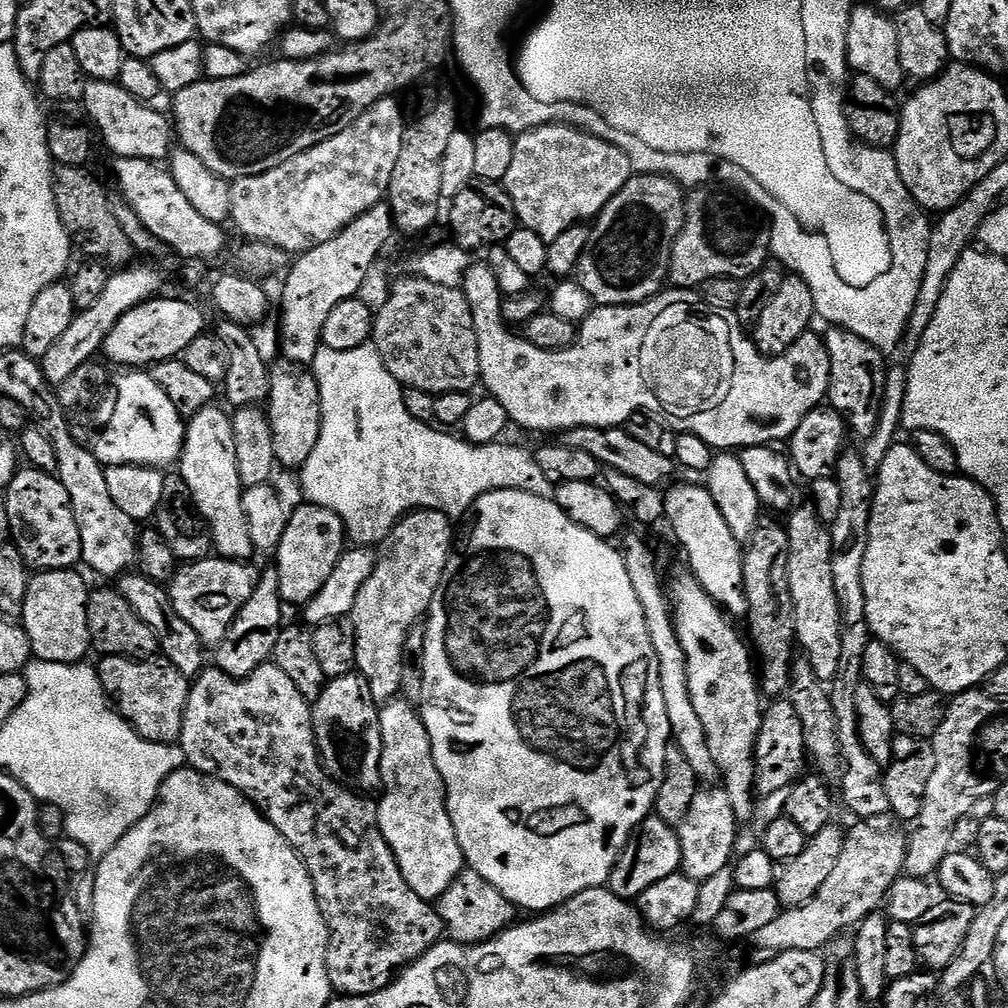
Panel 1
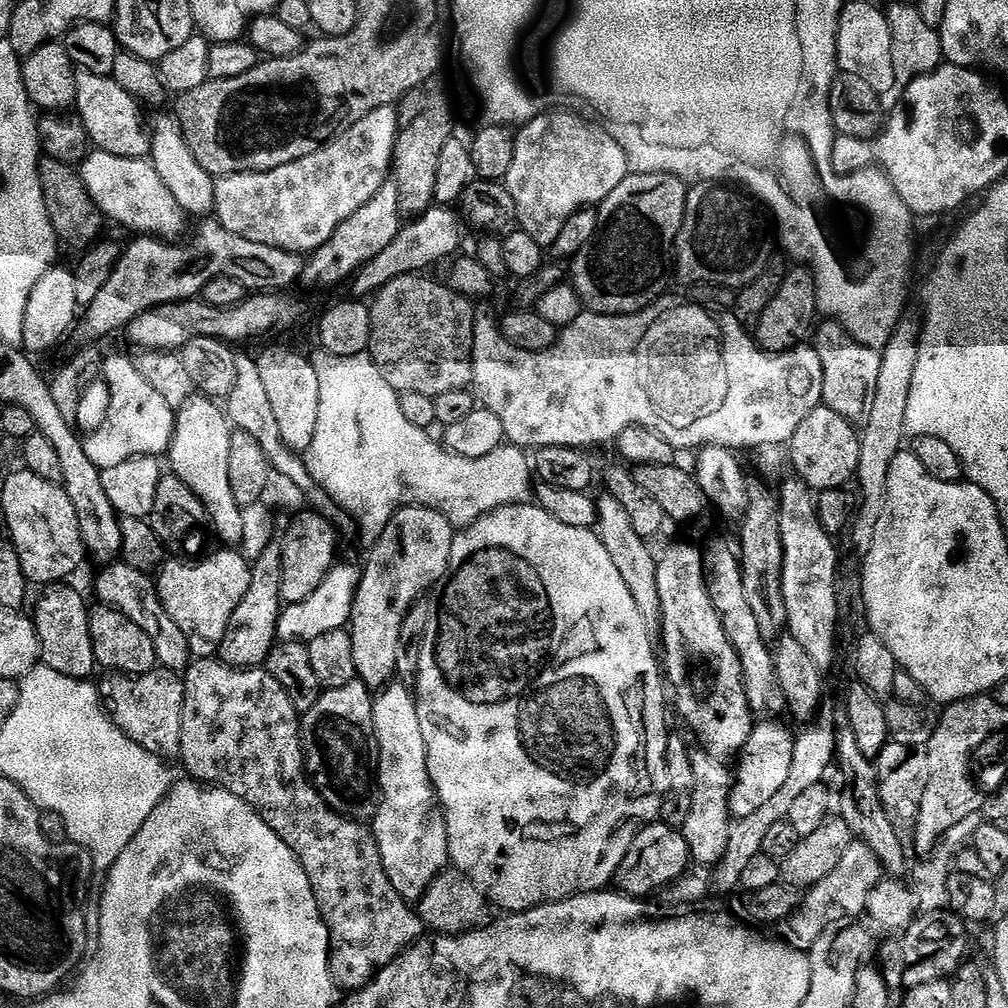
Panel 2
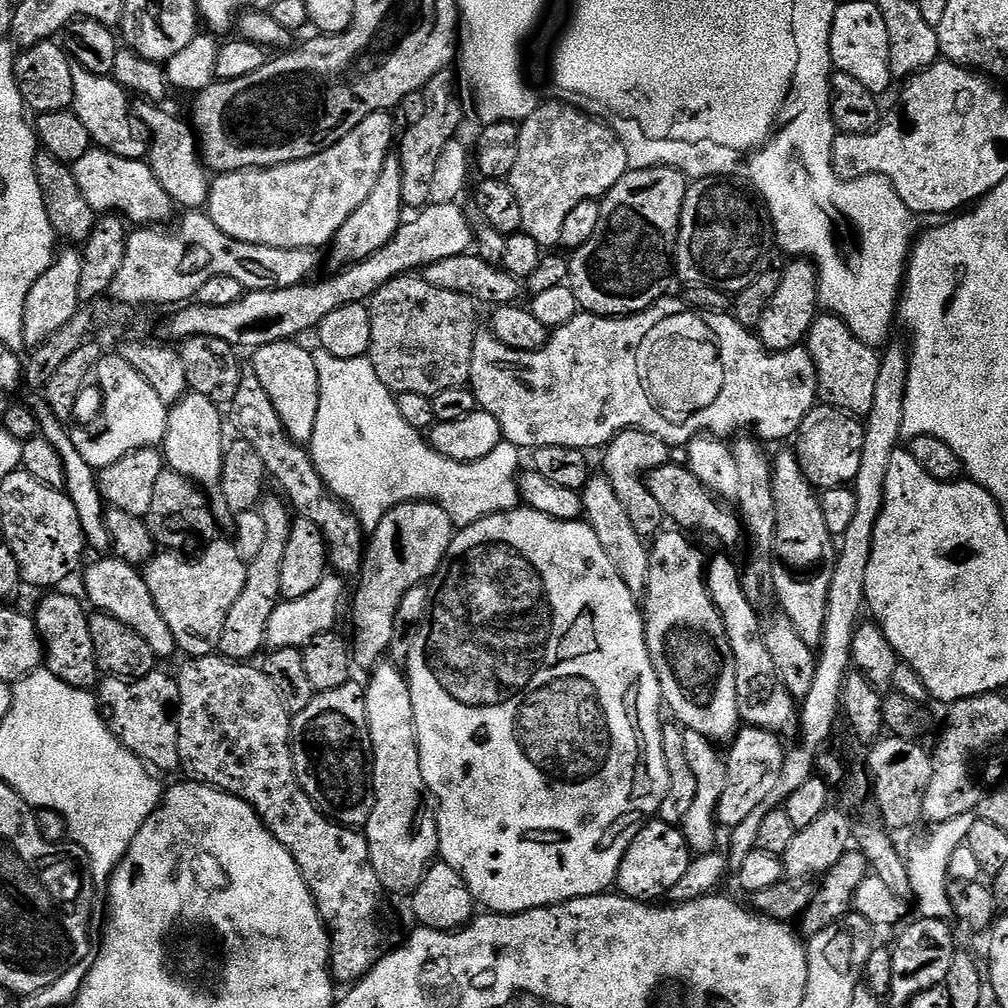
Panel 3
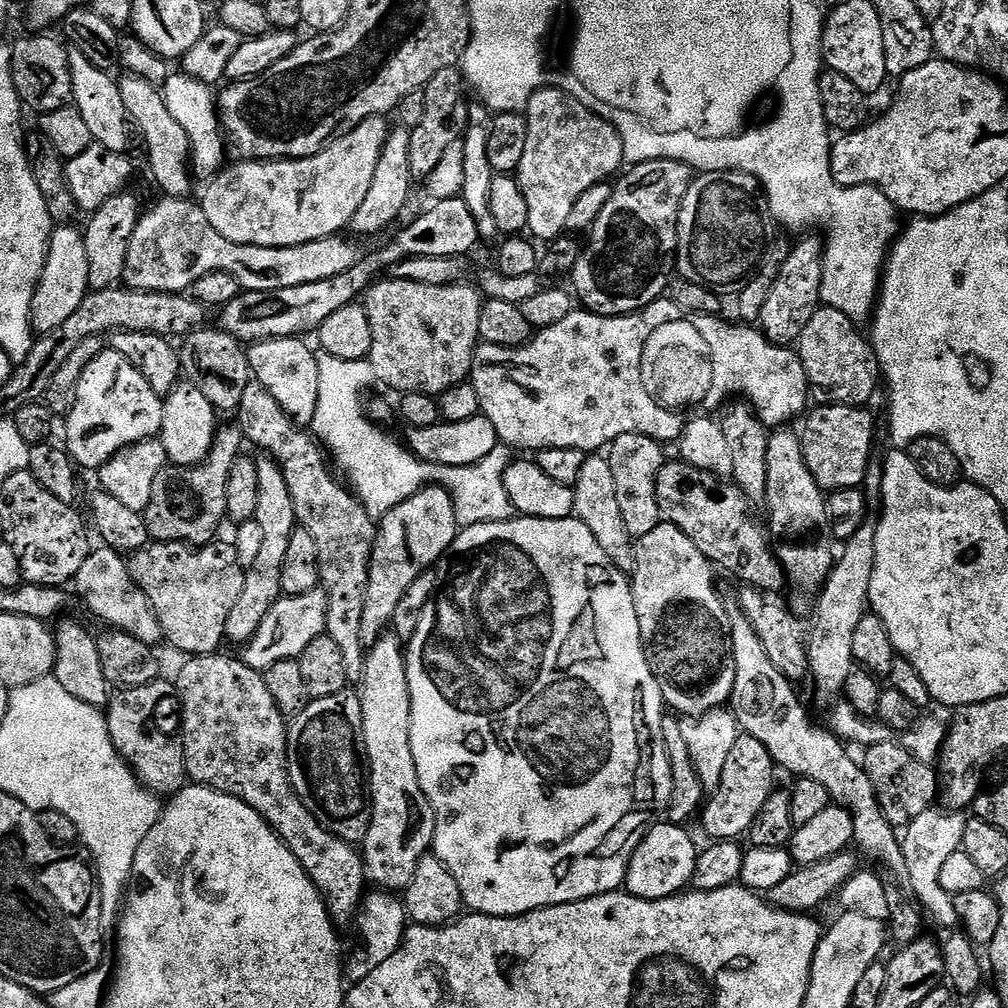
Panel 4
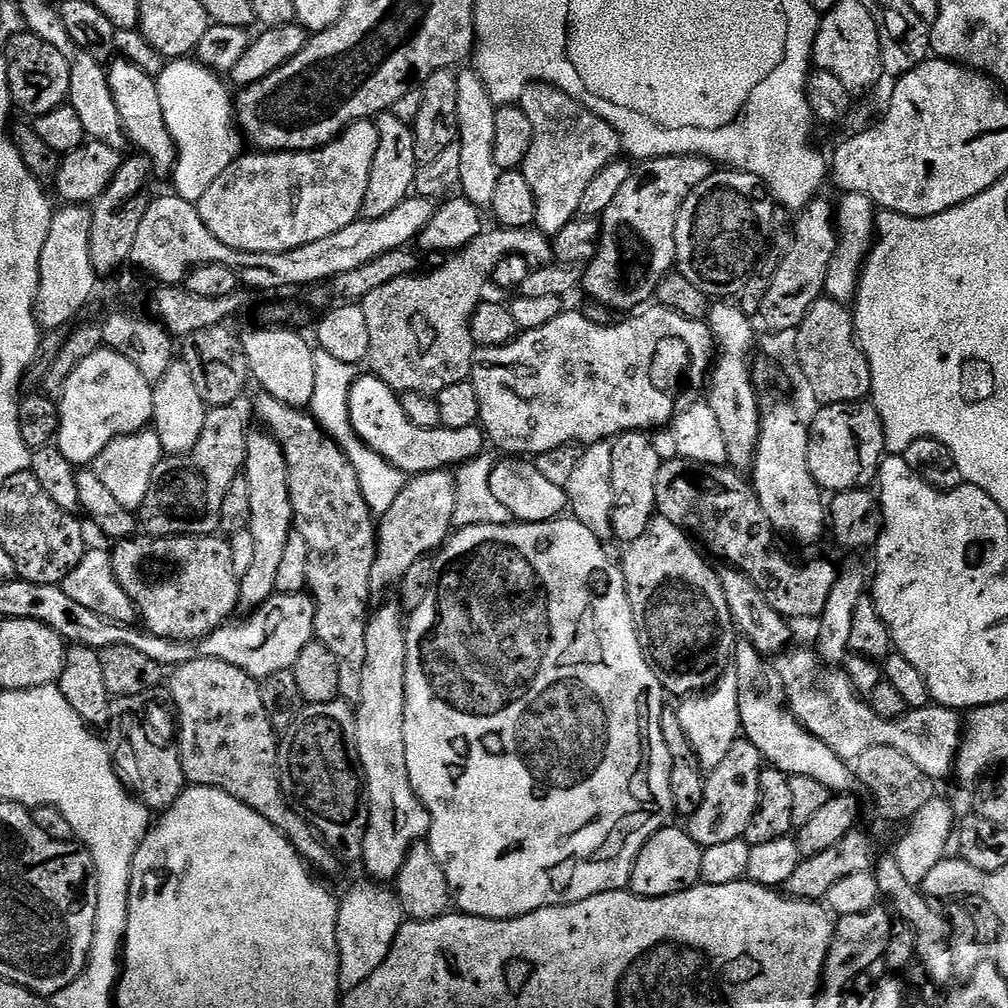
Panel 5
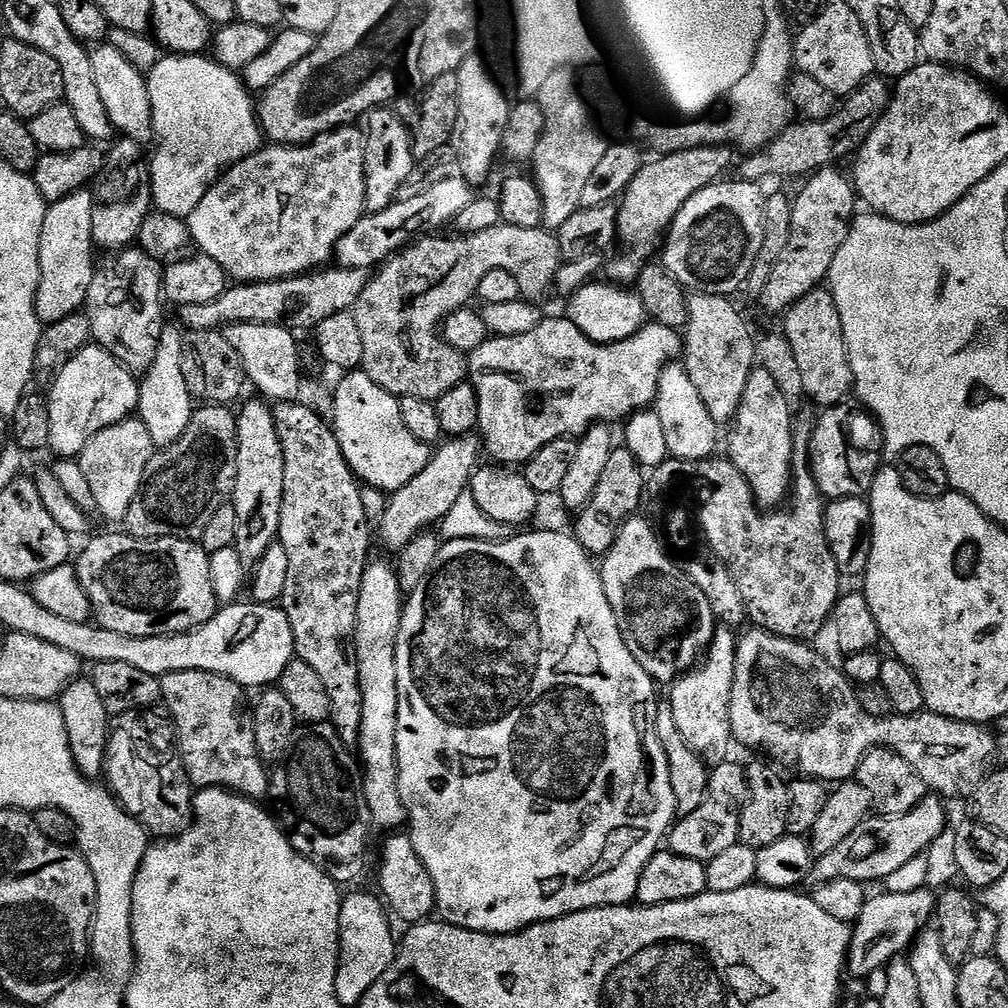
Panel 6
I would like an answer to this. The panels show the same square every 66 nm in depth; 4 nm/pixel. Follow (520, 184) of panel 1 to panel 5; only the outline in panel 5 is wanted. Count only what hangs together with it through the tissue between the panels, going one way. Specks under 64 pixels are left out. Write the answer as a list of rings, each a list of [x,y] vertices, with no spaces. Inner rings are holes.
[[[542,83],[523,92],[518,107],[532,120],[535,132],[522,171],[534,196],[535,231],[555,237],[572,220],[577,219],[579,203],[586,186],[622,152],[620,133],[609,121],[595,116],[572,93]]]

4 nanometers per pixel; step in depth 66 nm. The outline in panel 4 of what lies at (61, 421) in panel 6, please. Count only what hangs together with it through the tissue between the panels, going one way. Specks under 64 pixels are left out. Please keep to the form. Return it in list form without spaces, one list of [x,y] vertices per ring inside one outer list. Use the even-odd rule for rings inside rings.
[[[108,346],[86,370],[82,370],[76,400],[63,421],[63,443],[68,455],[81,469],[98,470],[126,446],[159,437],[163,413],[163,399],[150,390],[150,382],[146,382],[122,354]]]

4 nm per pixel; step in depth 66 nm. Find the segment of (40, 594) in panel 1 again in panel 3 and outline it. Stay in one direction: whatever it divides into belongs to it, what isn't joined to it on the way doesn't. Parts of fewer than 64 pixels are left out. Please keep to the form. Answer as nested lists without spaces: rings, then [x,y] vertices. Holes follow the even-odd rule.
[[[56,590],[45,596],[48,597],[41,602],[40,609],[34,612],[34,619],[40,638],[44,641],[47,671],[75,688],[95,689],[102,673],[94,654],[94,642],[90,638],[88,625],[89,613],[84,612],[85,605],[67,596],[64,590]]]

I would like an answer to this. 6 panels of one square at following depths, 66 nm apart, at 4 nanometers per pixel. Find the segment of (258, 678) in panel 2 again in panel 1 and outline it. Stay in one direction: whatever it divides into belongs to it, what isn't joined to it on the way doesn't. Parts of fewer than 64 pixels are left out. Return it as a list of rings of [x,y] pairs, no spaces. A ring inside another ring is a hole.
[[[269,662],[258,666],[258,670],[254,670],[254,674],[241,680],[234,679],[233,676],[226,674],[218,667],[205,667],[204,671],[191,681],[186,702],[186,714],[182,722],[182,734],[178,743],[180,749],[184,751],[187,767],[194,768],[197,772],[214,774],[216,779],[238,789],[245,798],[256,805],[257,810],[272,823],[274,830],[278,830],[278,834],[282,834],[282,838],[286,838],[286,842],[300,855],[300,860],[306,866],[312,879],[322,918],[328,923],[326,970],[332,983],[333,993],[340,996],[369,996],[380,992],[387,984],[392,983],[397,973],[415,962],[419,956],[425,956],[435,944],[441,943],[442,937],[445,935],[442,918],[436,912],[435,907],[429,901],[418,898],[418,894],[414,894],[414,890],[410,890],[406,878],[402,878],[402,870],[394,858],[392,847],[386,842],[386,838],[380,833],[376,823],[377,801],[367,795],[357,794],[353,789],[345,788],[342,784],[337,784],[324,771],[314,738],[312,704],[302,694],[298,694],[298,686],[294,686],[294,682],[290,682],[290,677],[287,674],[282,674],[282,670],[278,670],[276,664]]]

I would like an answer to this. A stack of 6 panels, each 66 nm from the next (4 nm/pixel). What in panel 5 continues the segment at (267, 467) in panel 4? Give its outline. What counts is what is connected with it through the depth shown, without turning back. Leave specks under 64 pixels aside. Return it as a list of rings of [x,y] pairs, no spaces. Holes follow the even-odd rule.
[[[252,430],[247,433],[246,458],[242,469],[242,479],[248,487],[249,498],[246,530],[254,538],[254,562],[251,563],[250,570],[239,577],[239,607],[248,608],[247,610],[259,608],[266,601],[271,600],[277,591],[275,576],[278,574],[283,552],[294,532],[286,458],[272,435],[267,430],[259,431]]]

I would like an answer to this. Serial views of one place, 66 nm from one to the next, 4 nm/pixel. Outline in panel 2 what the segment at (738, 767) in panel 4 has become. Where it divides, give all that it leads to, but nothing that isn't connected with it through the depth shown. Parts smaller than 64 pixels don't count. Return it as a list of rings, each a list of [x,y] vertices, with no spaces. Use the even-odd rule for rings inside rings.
[[[764,718],[755,725],[746,738],[743,748],[738,753],[740,769],[734,772],[734,783],[730,794],[730,810],[737,821],[759,810],[774,794],[786,784],[790,775],[790,766],[794,757],[796,736],[784,724],[779,724],[776,718]]]

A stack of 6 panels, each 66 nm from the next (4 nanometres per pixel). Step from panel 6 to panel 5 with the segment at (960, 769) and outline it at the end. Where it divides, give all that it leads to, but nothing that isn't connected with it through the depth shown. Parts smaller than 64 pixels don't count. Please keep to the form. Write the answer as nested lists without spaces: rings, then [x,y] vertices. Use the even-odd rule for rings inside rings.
[[[832,670],[832,680],[828,680],[828,696],[832,696],[832,732],[828,732],[826,746],[838,754],[845,762],[855,762],[866,750],[874,750],[874,746],[890,746],[890,750],[898,750],[898,754],[906,754],[922,774],[926,774],[933,782],[941,782],[948,775],[953,775],[962,751],[962,741],[965,739],[962,716],[957,709],[929,706],[922,709],[908,710],[899,720],[886,721],[878,717],[871,708],[869,701],[862,698],[856,687],[850,682],[843,670]]]

